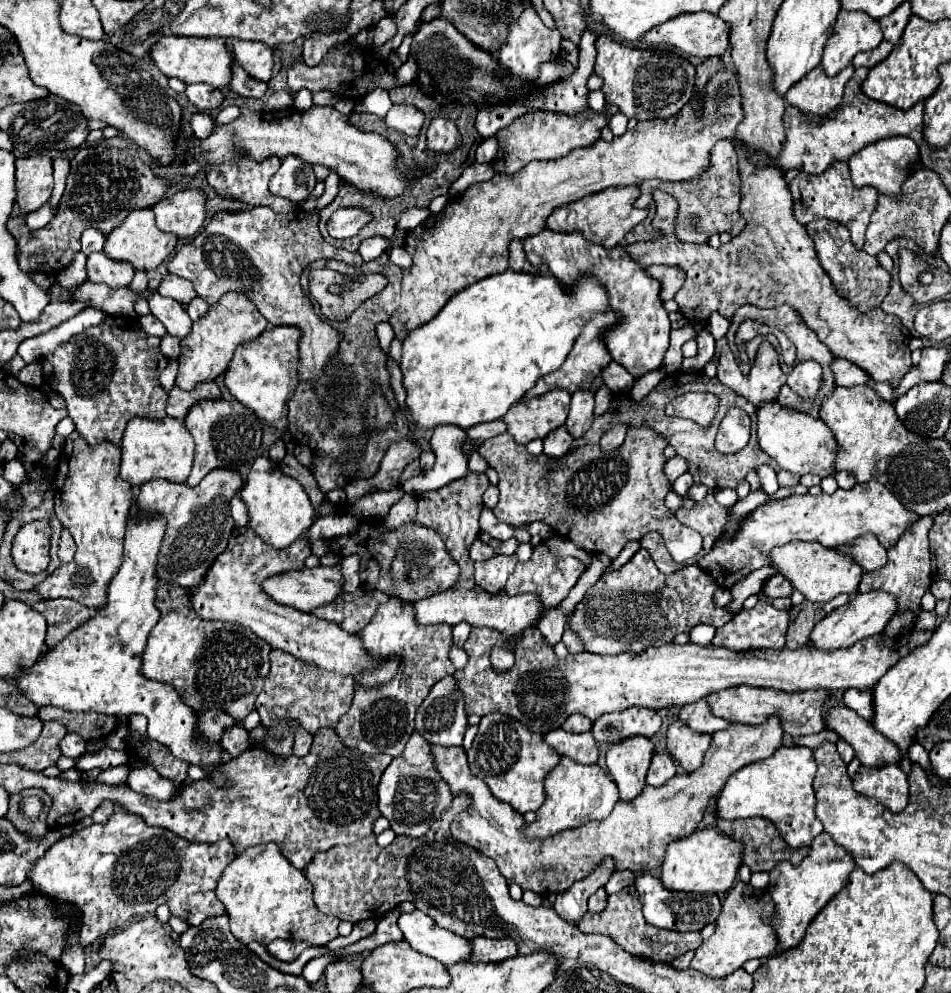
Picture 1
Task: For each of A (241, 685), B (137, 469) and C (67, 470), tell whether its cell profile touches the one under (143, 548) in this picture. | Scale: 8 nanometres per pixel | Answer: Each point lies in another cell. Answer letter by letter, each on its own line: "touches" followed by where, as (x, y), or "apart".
A: touches (144, 650)
B: apart
C: touches (121, 561)

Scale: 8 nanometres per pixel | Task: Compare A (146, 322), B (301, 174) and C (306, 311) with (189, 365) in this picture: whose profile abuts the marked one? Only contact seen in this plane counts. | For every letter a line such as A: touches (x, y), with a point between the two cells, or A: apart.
A: apart
B: apart
C: touches (248, 299)

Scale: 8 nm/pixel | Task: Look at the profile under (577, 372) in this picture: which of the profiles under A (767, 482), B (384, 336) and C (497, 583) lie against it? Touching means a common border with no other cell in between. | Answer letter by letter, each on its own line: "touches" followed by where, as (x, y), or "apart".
A: apart
B: apart
C: apart

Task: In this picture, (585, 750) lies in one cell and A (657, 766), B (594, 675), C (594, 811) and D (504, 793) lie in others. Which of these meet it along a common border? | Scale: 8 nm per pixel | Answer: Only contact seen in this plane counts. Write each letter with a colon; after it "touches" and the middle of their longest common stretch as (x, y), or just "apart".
A: apart
B: touches (551, 729)
C: touches (578, 761)
D: touches (550, 746)

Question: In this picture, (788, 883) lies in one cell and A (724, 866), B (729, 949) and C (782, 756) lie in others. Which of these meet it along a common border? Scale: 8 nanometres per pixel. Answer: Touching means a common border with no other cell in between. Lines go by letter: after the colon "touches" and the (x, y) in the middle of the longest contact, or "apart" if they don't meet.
A: apart
B: touches (771, 917)
C: touches (815, 837)

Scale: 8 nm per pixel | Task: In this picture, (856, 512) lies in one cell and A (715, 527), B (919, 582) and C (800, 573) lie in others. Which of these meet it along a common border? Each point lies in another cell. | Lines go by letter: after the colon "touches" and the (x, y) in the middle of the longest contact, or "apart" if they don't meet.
A: touches (706, 553)
B: touches (903, 533)
C: touches (798, 540)

